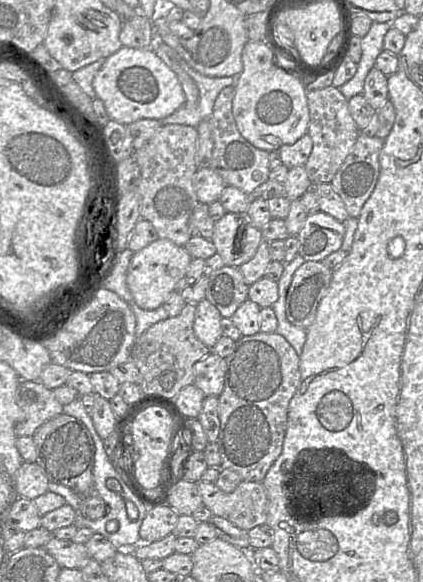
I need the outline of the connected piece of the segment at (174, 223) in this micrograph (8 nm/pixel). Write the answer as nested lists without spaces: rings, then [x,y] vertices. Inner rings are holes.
[[[167,124],[158,129],[140,149],[133,152],[140,167],[138,192],[141,219],[146,219],[153,225],[159,238],[169,239],[179,246],[185,246],[192,236],[189,219],[199,203],[193,186],[193,176],[198,169],[197,144],[196,127]]]

